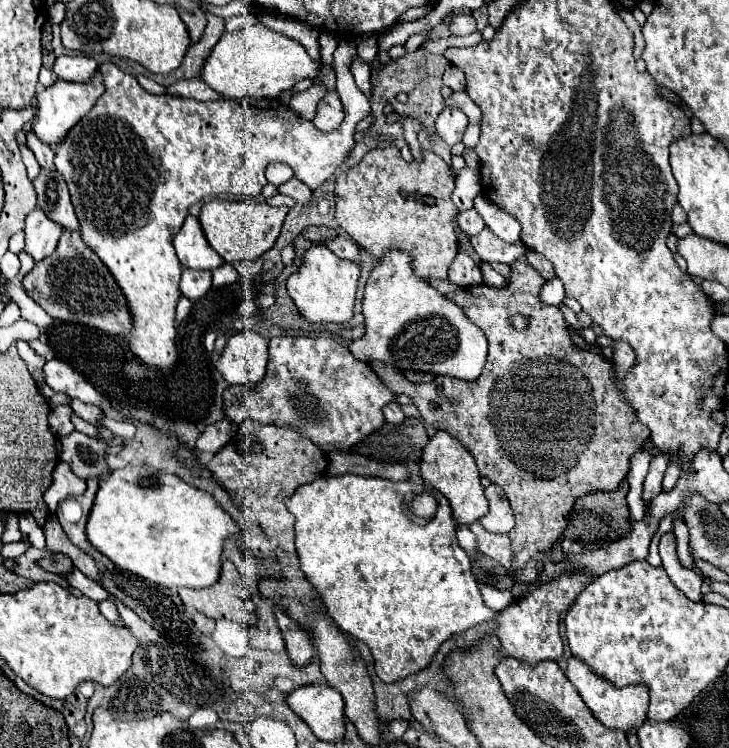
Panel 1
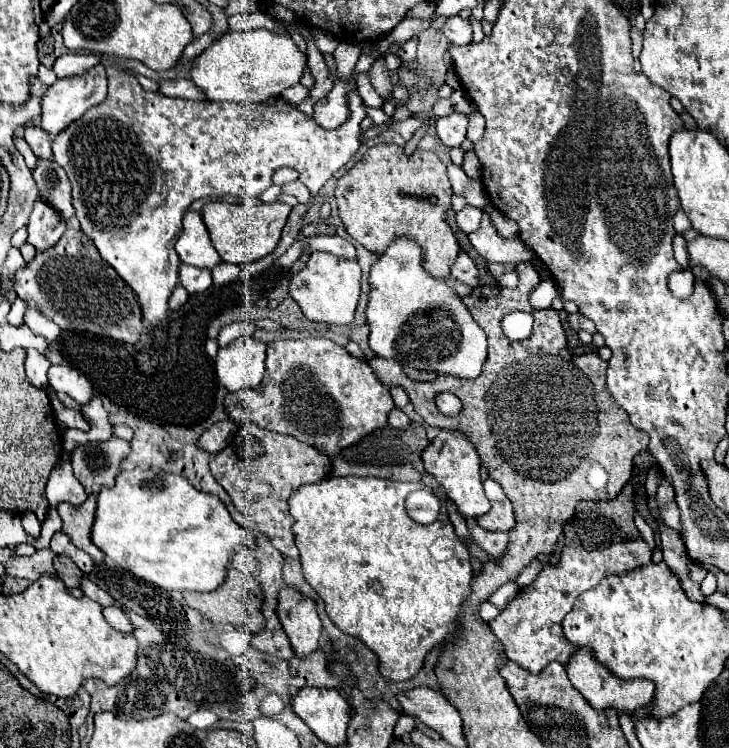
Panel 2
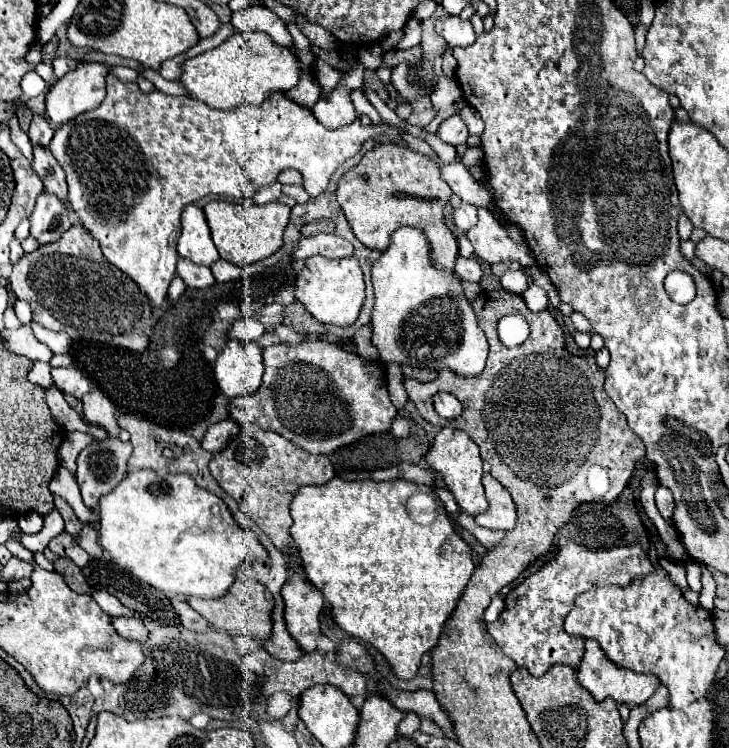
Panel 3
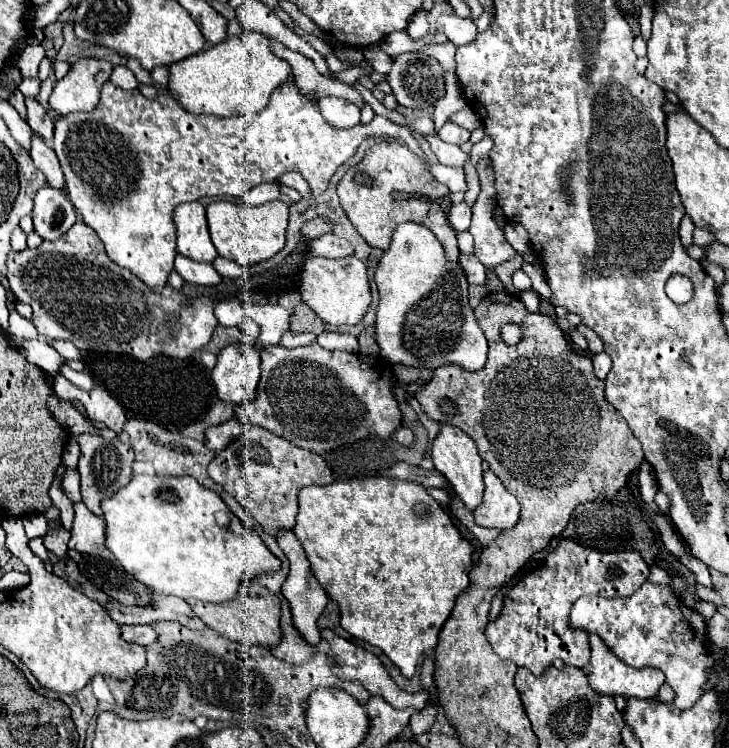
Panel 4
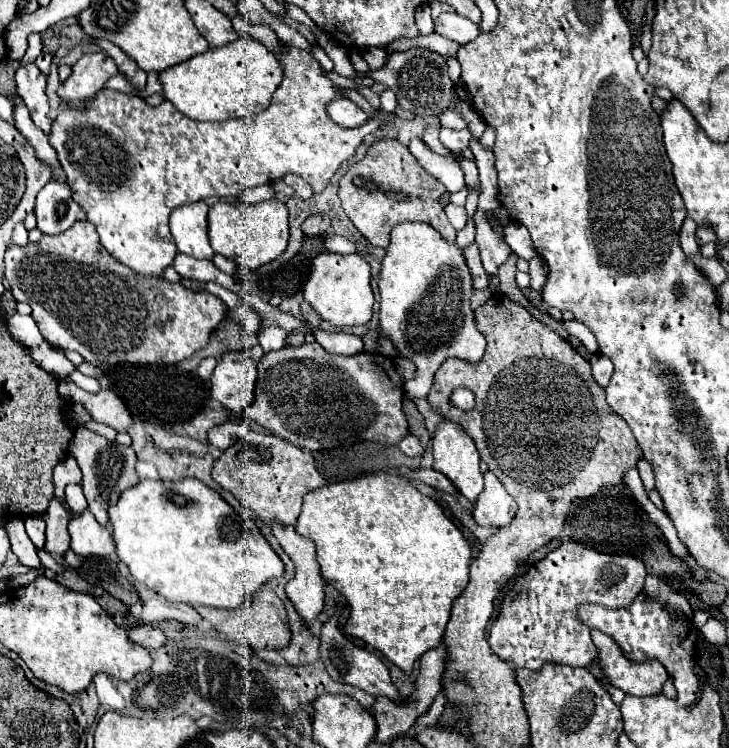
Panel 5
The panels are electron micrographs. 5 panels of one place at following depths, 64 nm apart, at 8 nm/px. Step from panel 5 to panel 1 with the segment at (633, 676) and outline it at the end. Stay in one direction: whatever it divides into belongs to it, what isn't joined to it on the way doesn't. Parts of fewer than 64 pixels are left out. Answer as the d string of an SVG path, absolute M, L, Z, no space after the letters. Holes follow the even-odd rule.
M576 656L568 658L566 676L574 684L574 688L578 690L578 694L586 702L586 706L592 710L592 714L598 720L602 720L602 724L606 724L608 728L620 728L620 730L628 732L630 728L640 726L646 720L648 692L650 692L648 686L644 686L644 684L630 684L630 686L624 686L624 688L618 688L612 682L608 682L606 678L600 678L598 674L590 672L590 666L584 660L576 658Z

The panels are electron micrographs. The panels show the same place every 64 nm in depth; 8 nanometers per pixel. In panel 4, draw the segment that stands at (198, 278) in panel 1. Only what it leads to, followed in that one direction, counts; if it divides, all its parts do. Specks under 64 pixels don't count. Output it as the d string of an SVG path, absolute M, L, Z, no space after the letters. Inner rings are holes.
M176 256L176 264L174 264L176 272L192 284L202 284L202 286L216 286L222 282L220 274L214 270L212 264L208 262L196 262L196 260L188 260L184 256Z

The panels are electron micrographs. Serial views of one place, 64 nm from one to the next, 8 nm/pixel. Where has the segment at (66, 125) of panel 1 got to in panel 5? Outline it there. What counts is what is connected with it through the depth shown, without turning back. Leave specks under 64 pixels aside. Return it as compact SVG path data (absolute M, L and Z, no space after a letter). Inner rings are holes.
M84 54L72 66L72 76L58 88L58 96L64 100L64 104L84 108L86 102L92 100L104 88L104 84L116 74L118 68L114 60L106 54Z

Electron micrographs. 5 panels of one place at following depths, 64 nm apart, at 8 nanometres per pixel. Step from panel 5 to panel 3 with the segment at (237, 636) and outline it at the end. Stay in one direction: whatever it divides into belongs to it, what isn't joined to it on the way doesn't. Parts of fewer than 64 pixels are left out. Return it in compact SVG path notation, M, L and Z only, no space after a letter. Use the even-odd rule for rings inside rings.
M238 572L238 578L234 586L230 588L228 596L222 596L220 600L202 600L202 598L188 598L188 604L208 620L208 624L220 632L226 632L230 636L250 636L258 642L264 642L272 636L272 610L274 610L274 598L268 592L266 586L260 582L248 578L246 574Z

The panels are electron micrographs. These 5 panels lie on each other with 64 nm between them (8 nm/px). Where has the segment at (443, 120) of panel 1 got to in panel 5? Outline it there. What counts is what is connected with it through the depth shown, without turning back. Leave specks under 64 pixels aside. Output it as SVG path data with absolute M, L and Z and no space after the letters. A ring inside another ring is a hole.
M442 128L442 130L440 130L440 142L442 142L446 148L454 150L454 152L466 150L466 148L468 148L468 140L470 140L470 132L468 132L468 130L460 130L460 132L448 130L448 128Z

